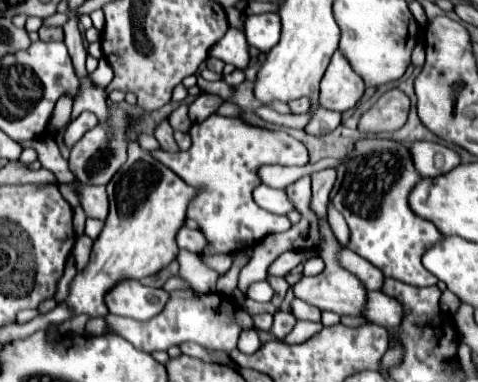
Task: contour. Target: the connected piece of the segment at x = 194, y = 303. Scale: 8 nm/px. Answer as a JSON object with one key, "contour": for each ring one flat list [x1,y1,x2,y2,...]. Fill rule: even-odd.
{"contour":[[173,291,169,303,165,309,147,321,135,321,125,319,117,315,107,315,107,323,115,329,117,335,125,337,133,347,153,353,153,351,167,351,171,345,179,345,185,341,199,343,207,349,219,349,219,351,233,351,237,347,237,339,241,333,241,327,233,321,235,303,229,297,223,295,201,295,195,291],[213,307,221,307,221,311,215,311]]}

